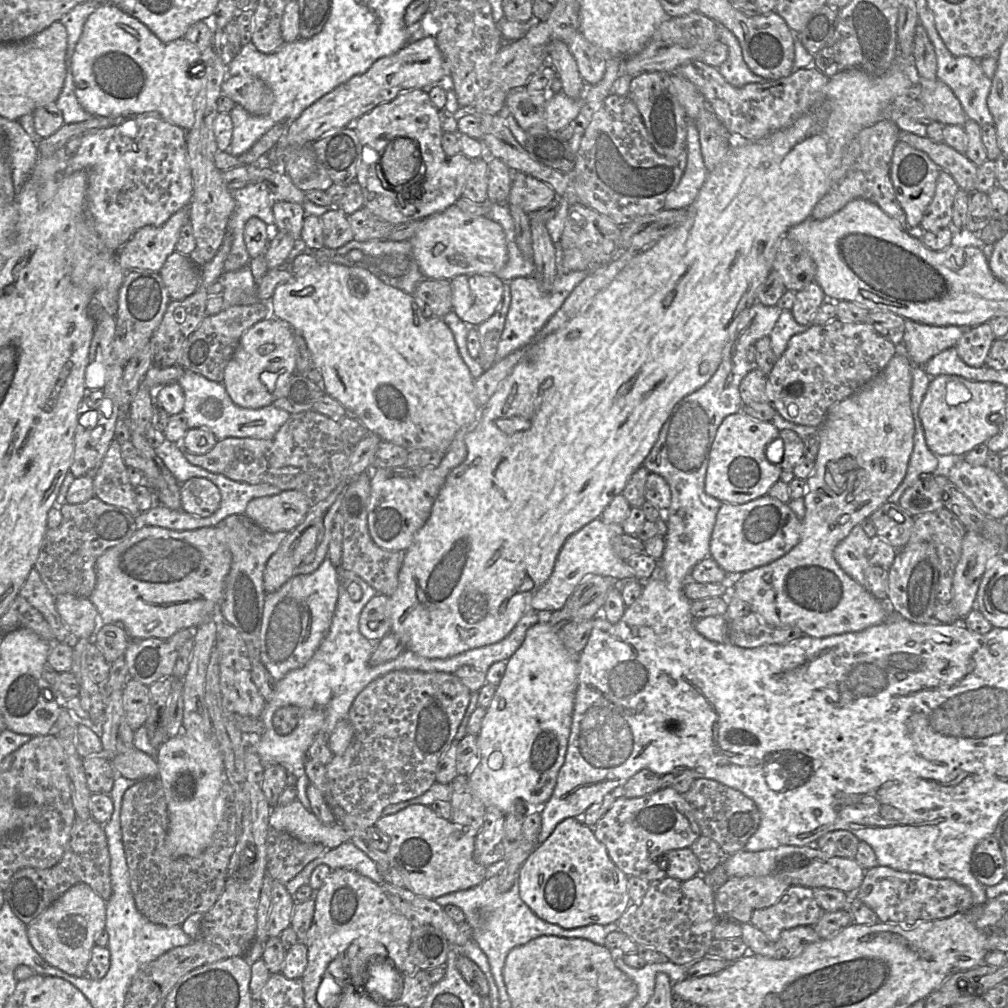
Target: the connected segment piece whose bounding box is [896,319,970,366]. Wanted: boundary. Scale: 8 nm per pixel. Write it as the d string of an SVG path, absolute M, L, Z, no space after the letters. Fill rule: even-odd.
M905 320L904 339L900 347L916 366L925 365L938 353L955 347L970 328L947 325L935 326Z

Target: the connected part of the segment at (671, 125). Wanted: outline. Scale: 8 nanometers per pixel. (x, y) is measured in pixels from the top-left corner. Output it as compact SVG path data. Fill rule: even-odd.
M643 73L633 78L627 97L635 104L654 150L665 157L676 157L686 150L688 117L677 98L669 91L670 73Z

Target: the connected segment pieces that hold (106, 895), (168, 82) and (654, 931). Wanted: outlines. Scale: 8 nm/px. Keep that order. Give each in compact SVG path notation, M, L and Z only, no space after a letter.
M76 818L71 838L62 859L53 867L39 869L25 867L17 870L6 885L6 900L15 915L29 924L43 913L69 888L78 883L88 884L105 901L111 897L109 840L105 826L93 818Z
M112 3L100 4L86 20L82 34L76 44L72 55L72 75L75 87L75 95L83 107L92 117L156 117L161 118L172 125L182 128L185 132L192 129L195 123L194 102L201 88L202 73L197 78L191 76L193 65L201 61L201 51L184 38L176 39L169 43L163 43L151 30L137 18L127 14L120 6Z
M699 873L687 881L667 877L650 882L643 899L631 902L617 921L618 930L638 945L651 947L664 954L674 964L688 966L703 959L714 940L713 930L719 917L714 905L715 889L702 876Z

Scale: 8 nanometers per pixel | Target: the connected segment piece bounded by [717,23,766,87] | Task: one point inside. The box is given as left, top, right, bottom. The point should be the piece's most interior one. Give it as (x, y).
(734, 70)

